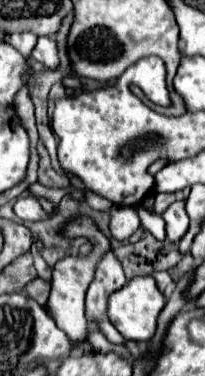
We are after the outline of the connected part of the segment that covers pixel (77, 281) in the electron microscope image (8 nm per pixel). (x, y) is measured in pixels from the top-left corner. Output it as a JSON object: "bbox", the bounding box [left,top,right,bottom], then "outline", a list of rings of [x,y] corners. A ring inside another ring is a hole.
{"bbox":[45,218,111,340],"outline":[[[81,218],[75,220],[75,232],[81,236],[87,236],[91,240],[91,254],[87,256],[67,256],[59,260],[53,266],[53,282],[51,282],[51,294],[47,300],[45,310],[49,316],[55,320],[55,324],[71,338],[71,340],[83,340],[87,332],[87,320],[85,320],[85,292],[91,284],[91,276],[95,276],[99,260],[111,250],[111,242],[107,236],[103,236],[101,231],[95,226],[91,218]]]}

